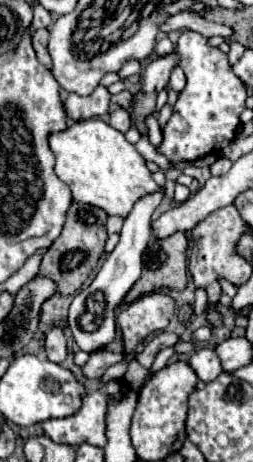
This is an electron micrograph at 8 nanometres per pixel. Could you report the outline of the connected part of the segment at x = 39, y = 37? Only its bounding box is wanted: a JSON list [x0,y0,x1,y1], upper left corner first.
[32,28,52,68]

